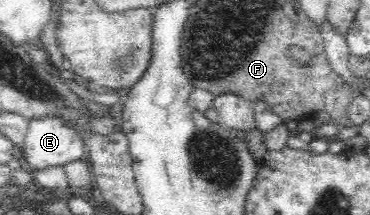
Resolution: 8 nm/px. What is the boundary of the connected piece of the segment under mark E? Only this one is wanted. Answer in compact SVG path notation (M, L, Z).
M54 118L29 120L24 143L21 147L23 149L23 165L33 174L52 167L63 169L67 164L86 157L82 138L74 130Z

